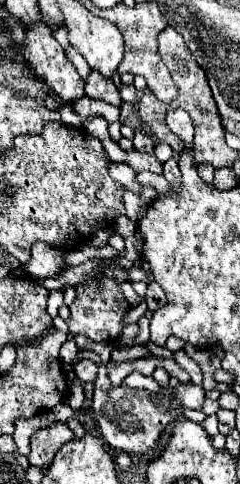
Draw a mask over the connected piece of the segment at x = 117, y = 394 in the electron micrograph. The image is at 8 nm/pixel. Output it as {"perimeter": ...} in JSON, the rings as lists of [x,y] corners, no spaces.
{"perimeter":[[[76,335],[75,343],[81,350],[95,351],[101,358],[101,367],[98,370],[97,380],[94,382],[93,400],[91,400],[91,418],[95,422],[95,430],[103,440],[109,444],[109,448],[117,452],[127,454],[149,454],[155,448],[155,442],[159,440],[161,432],[169,422],[173,422],[183,408],[195,408],[199,410],[205,392],[203,388],[195,384],[179,384],[175,390],[161,388],[153,378],[143,376],[139,372],[129,374],[119,386],[113,386],[107,374],[106,364],[111,358],[113,344],[107,342],[93,342],[84,335]]]}

